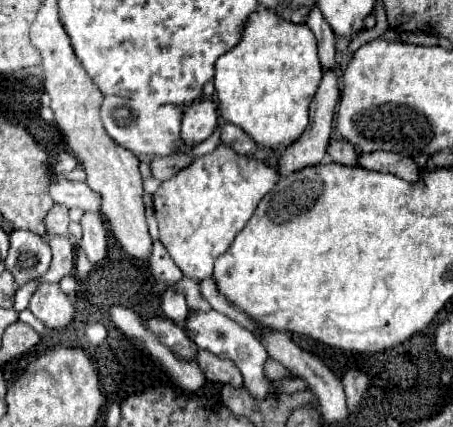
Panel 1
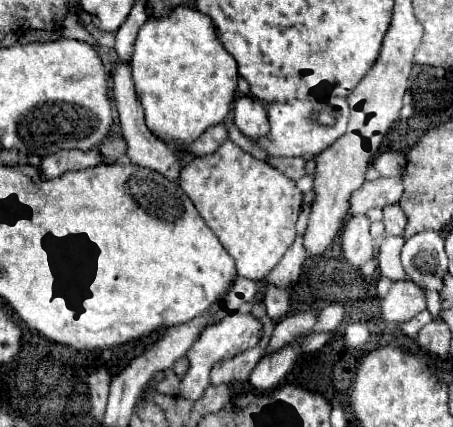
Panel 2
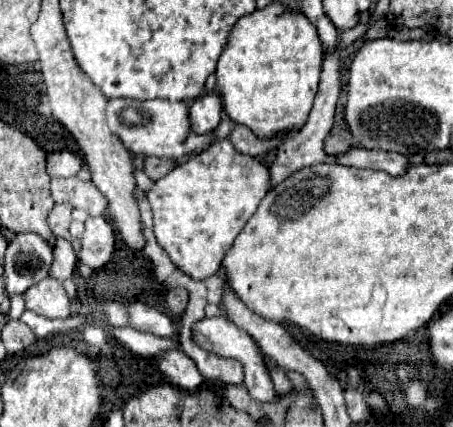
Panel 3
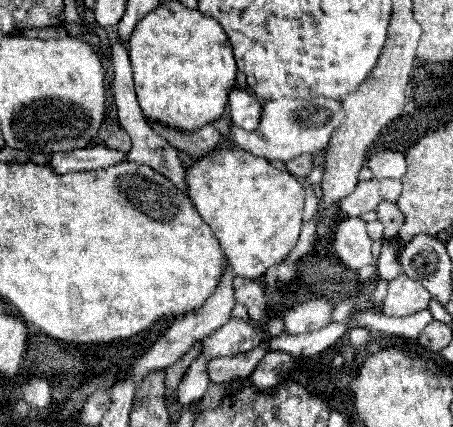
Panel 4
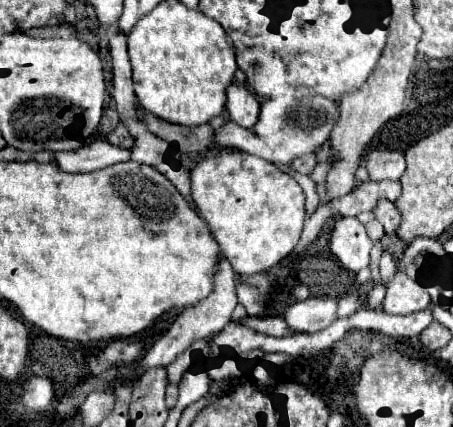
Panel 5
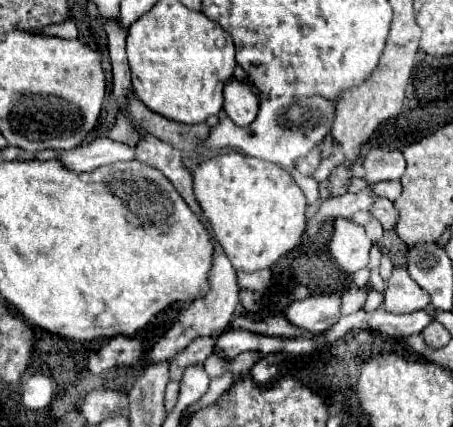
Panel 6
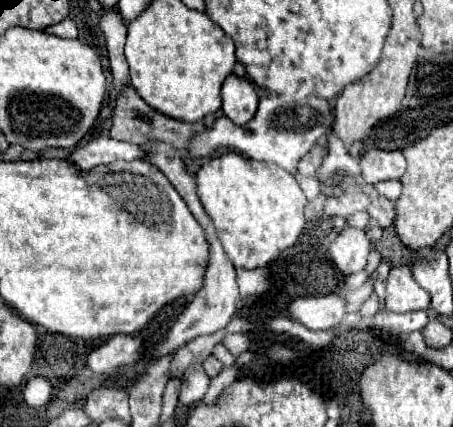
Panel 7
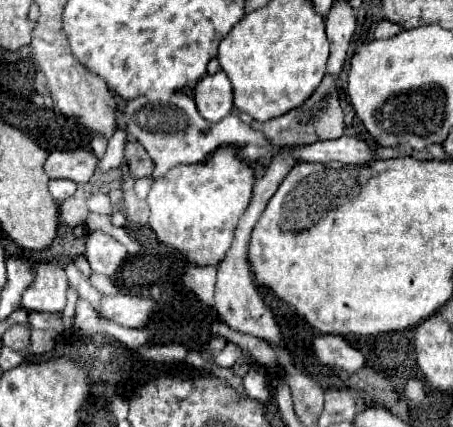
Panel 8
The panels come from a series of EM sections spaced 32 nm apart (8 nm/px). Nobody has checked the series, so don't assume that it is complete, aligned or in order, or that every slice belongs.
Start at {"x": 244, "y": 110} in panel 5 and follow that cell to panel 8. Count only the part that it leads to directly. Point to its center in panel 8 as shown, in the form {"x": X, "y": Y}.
{"x": 213, "y": 94}

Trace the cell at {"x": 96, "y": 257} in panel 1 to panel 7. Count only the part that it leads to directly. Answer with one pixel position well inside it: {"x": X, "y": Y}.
{"x": 350, "y": 251}

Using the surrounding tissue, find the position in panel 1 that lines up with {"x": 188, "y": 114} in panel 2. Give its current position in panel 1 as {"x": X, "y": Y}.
{"x": 264, "y": 114}

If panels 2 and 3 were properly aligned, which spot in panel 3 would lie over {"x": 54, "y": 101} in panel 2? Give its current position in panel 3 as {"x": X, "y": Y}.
{"x": 398, "y": 101}

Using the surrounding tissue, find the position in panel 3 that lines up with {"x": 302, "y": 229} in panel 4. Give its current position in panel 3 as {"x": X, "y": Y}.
{"x": 150, "y": 229}

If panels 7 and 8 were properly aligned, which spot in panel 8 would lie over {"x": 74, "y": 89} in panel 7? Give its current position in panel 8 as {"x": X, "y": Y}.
{"x": 378, "y": 89}

